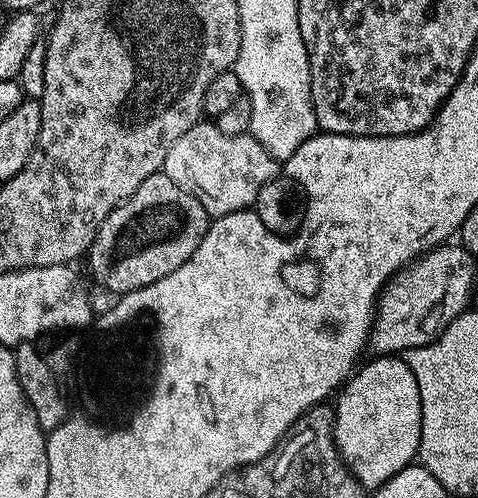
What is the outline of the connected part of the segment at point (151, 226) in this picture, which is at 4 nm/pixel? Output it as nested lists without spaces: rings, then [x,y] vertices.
[[[165,171],[152,174],[152,178],[144,178],[144,182],[140,182],[140,190],[136,190],[136,194],[116,206],[108,218],[104,218],[88,253],[90,272],[96,283],[103,284],[113,294],[135,292],[144,286],[152,286],[152,282],[160,282],[160,278],[172,274],[172,270],[184,266],[184,262],[192,258],[211,223],[210,213],[200,206],[200,202],[196,202],[196,198],[192,198],[192,194],[188,194],[188,190],[180,190],[180,186],[176,186]]]

